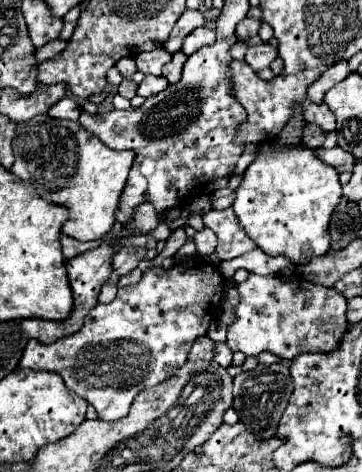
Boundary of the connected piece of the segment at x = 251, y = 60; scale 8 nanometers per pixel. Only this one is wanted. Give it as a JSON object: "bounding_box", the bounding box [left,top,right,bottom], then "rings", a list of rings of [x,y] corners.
{"bounding_box":[246,44,278,72],"rings":[[[260,44],[260,46],[250,46],[248,48],[246,62],[258,72],[262,68],[268,68],[276,56],[278,56],[276,48],[272,48],[270,44]]]}

